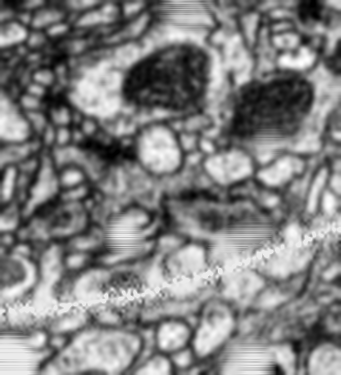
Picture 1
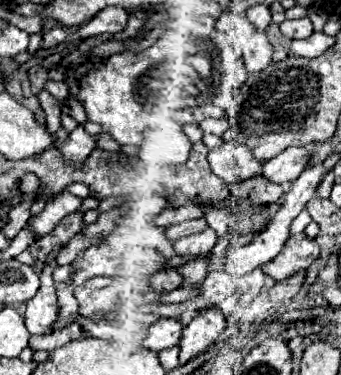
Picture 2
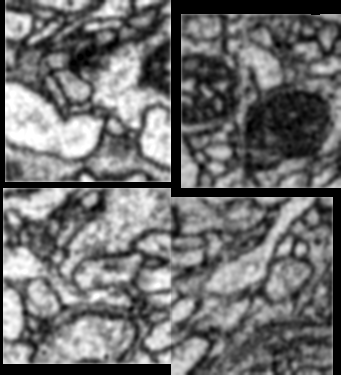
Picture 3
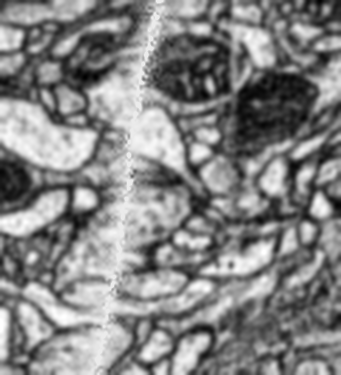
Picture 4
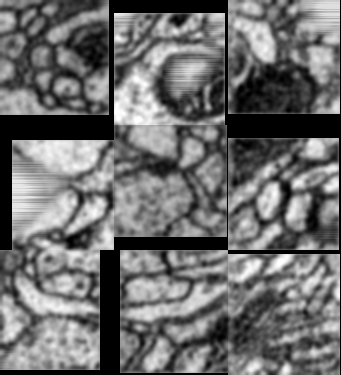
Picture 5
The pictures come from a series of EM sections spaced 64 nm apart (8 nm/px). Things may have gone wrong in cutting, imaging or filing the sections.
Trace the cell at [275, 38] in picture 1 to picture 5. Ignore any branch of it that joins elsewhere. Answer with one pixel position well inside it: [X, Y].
[308, 30]

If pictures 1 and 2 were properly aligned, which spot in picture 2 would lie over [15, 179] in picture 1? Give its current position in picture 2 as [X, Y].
[21, 186]

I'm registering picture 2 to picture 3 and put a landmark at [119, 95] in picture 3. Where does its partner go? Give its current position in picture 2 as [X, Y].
[113, 110]

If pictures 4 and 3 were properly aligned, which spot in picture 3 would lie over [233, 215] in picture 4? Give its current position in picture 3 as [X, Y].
[223, 230]

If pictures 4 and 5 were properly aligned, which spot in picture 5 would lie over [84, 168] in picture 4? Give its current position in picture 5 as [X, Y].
[96, 177]

